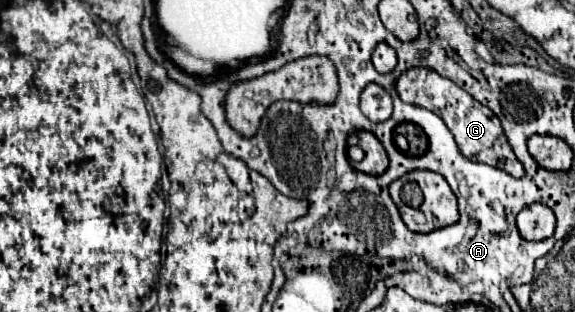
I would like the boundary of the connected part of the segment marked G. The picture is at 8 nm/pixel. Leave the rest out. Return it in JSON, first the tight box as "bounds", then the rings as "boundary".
{"bounds":[397,68,525,178],"boundary":[[[409,68],[397,80],[397,94],[403,102],[427,108],[427,110],[435,112],[437,116],[441,116],[443,122],[447,124],[447,128],[453,132],[459,150],[467,158],[497,166],[515,178],[521,178],[525,174],[525,168],[515,158],[515,154],[513,154],[513,150],[505,138],[505,132],[501,128],[499,118],[487,106],[479,104],[463,88],[459,88],[455,82],[451,82],[449,78],[439,76],[431,68]]]}

